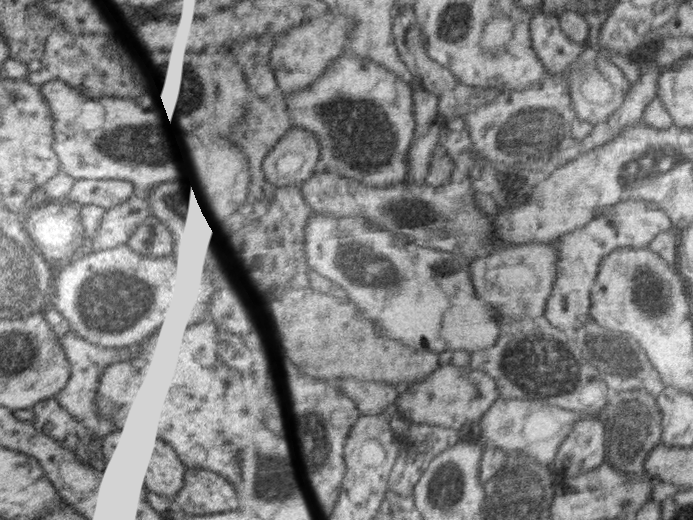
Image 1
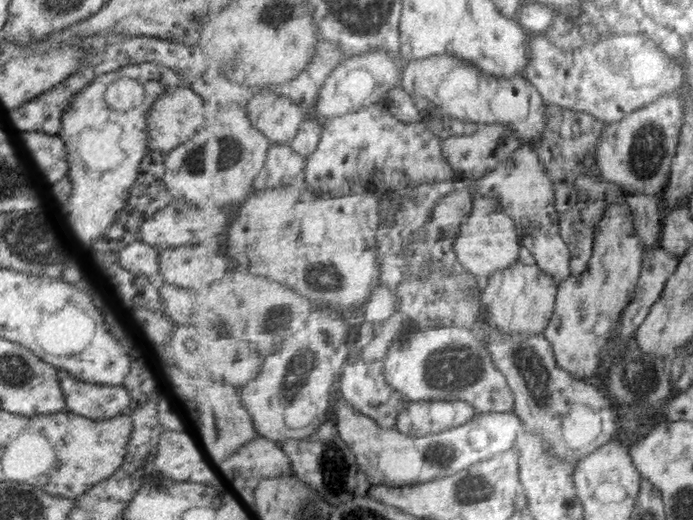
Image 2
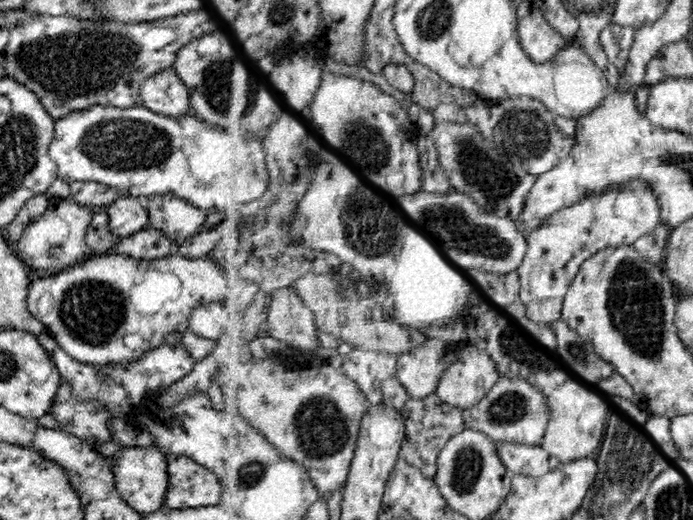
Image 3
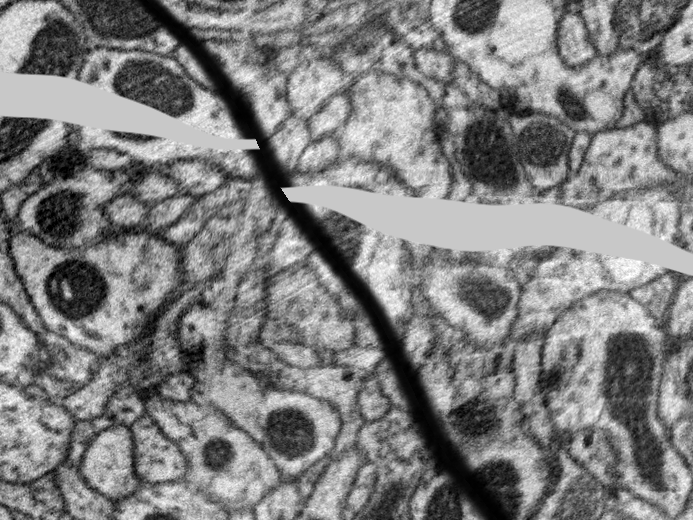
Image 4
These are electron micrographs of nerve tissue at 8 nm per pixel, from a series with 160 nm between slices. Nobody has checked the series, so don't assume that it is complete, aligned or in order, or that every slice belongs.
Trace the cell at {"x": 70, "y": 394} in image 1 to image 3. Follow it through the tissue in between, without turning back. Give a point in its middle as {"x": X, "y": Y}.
{"x": 122, "y": 389}

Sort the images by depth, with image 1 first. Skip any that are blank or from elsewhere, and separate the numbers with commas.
1, 3, 4, 2

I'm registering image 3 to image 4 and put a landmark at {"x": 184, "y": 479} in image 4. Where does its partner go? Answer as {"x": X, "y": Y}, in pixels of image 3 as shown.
{"x": 221, "y": 498}

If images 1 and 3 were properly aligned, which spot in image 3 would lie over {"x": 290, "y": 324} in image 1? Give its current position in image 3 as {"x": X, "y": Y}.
{"x": 313, "y": 302}

